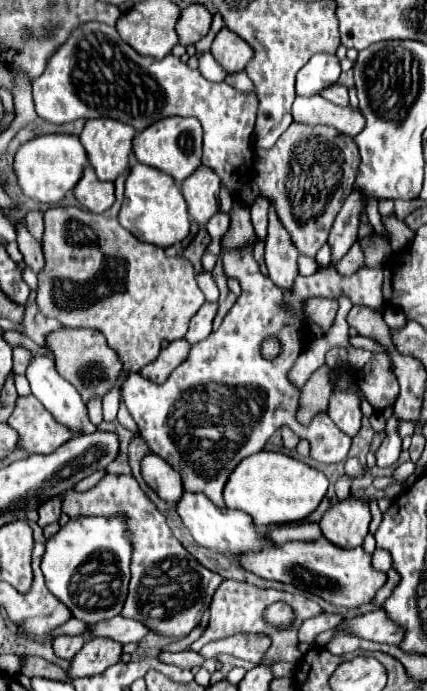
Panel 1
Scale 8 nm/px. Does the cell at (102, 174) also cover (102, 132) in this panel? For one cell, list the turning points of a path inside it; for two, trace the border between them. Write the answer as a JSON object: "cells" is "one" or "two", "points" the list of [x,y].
{"cells":"one","points":[[95,146]]}

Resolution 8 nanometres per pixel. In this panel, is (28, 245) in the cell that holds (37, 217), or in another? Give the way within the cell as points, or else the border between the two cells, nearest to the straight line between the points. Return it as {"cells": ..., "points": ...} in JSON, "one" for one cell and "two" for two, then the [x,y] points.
{"cells":"two","points":[[24,220],[25,224],[27,225],[28,231],[38,241],[40,241]]}

